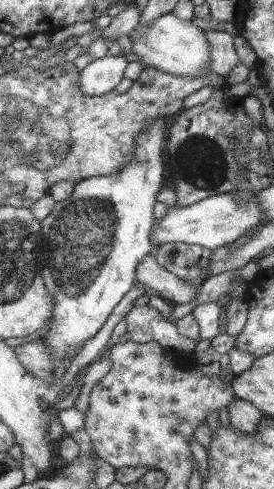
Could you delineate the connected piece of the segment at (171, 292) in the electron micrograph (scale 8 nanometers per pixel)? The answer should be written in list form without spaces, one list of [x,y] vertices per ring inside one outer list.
[[[150,254],[140,261],[138,267],[137,283],[153,289],[154,294],[171,299],[174,303],[180,305],[190,303],[200,292],[200,284],[194,284],[192,281],[184,282],[175,274],[169,273]]]

